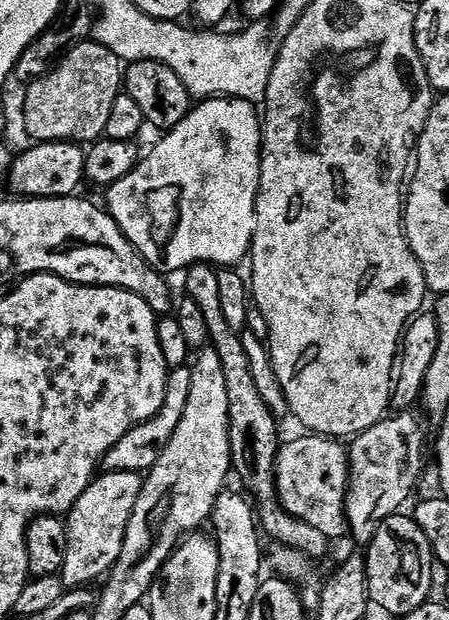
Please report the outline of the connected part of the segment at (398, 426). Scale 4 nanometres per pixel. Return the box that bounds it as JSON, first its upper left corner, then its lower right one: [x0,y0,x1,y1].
[346,412,426,547]

